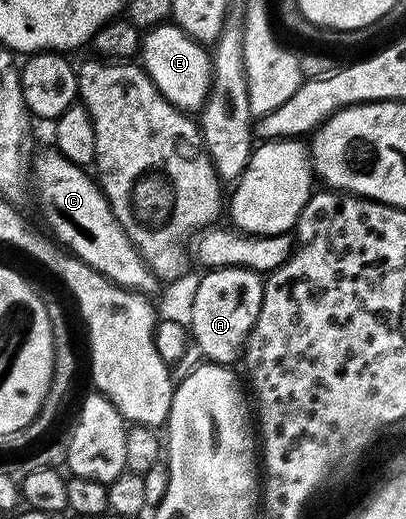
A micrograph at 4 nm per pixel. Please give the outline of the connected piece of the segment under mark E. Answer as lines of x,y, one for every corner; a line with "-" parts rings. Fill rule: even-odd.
168,21
150,28
142,36
142,53
143,70
171,104
188,113
198,112
203,107
211,92
212,80
212,56
204,44
191,39
174,22

